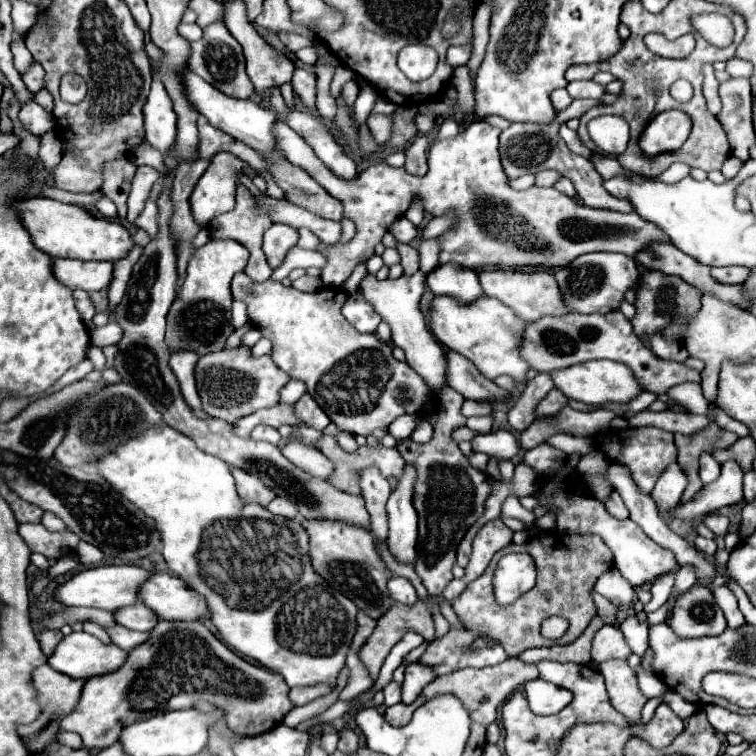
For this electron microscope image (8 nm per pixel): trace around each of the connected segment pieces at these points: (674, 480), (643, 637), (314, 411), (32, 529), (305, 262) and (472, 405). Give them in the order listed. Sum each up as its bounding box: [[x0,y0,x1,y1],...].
[[650,463,686,515],[620,616,648,657],[294,393,330,431],[20,523,80,559],[272,247,324,281],[462,401,492,417]]

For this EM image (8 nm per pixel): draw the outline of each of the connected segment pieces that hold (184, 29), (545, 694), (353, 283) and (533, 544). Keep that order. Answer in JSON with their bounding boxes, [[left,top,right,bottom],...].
[[178,23,202,41],[524,679,572,715],[342,265,366,295],[452,529,612,657]]

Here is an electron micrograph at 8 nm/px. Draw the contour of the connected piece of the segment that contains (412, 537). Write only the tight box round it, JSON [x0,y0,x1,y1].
[388,465,418,563]

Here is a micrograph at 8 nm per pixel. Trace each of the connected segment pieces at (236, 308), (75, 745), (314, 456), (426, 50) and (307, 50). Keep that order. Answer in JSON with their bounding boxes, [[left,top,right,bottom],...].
[[231,301,248,329],[58,731,82,749],[282,439,334,479],[397,45,438,81],[294,47,318,65]]

